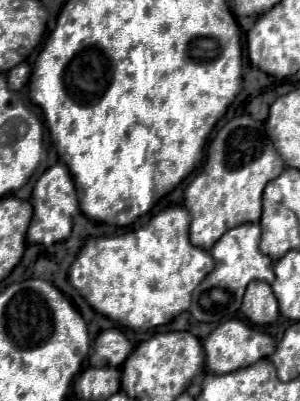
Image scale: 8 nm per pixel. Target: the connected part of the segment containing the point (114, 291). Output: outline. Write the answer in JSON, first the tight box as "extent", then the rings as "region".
{"extent":[69,207,215,329],"region":[[[167,207],[157,213],[145,227],[127,231],[115,237],[91,237],[85,241],[79,259],[69,269],[69,283],[87,299],[87,303],[101,315],[119,321],[129,329],[151,329],[169,323],[191,305],[191,293],[207,273],[211,273],[215,261],[211,255],[189,243],[191,215],[185,207]]]}

